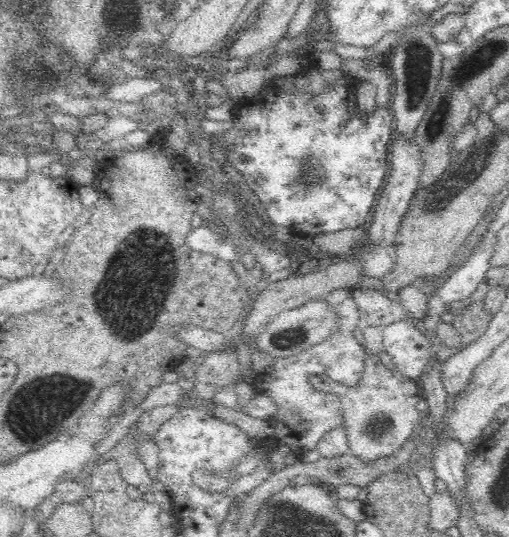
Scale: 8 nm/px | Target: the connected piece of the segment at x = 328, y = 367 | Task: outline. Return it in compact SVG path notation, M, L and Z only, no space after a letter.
M337 289L326 298L331 309L337 314L339 328L333 336L319 344L302 350L299 354L282 360L279 357L273 359L273 372L258 374L253 382L254 390L258 396L268 396L277 406L277 412L270 416L268 422L272 425L274 435L253 441L251 439L250 451L240 460L237 475L247 476L255 472L259 460L268 458L271 450L280 446L287 446L292 453L302 455L305 452L317 450L318 442L324 434L334 428L343 427L344 420L339 395L333 392L317 391L309 383L311 376L325 374L333 382L339 382L347 387L355 386L363 377L365 370L366 353L353 331L358 327L360 314L354 301L353 289Z

